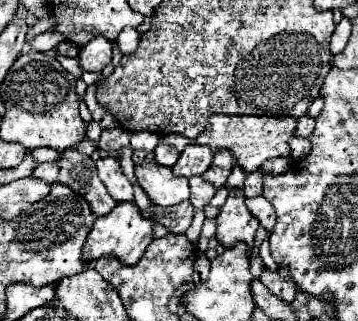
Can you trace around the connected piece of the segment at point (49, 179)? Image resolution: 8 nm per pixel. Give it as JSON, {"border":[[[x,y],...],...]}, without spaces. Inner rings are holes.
{"border":[[[52,162],[52,164],[38,164],[38,166],[32,170],[32,178],[44,180],[46,184],[54,184],[54,182],[58,180],[56,162]]]}

